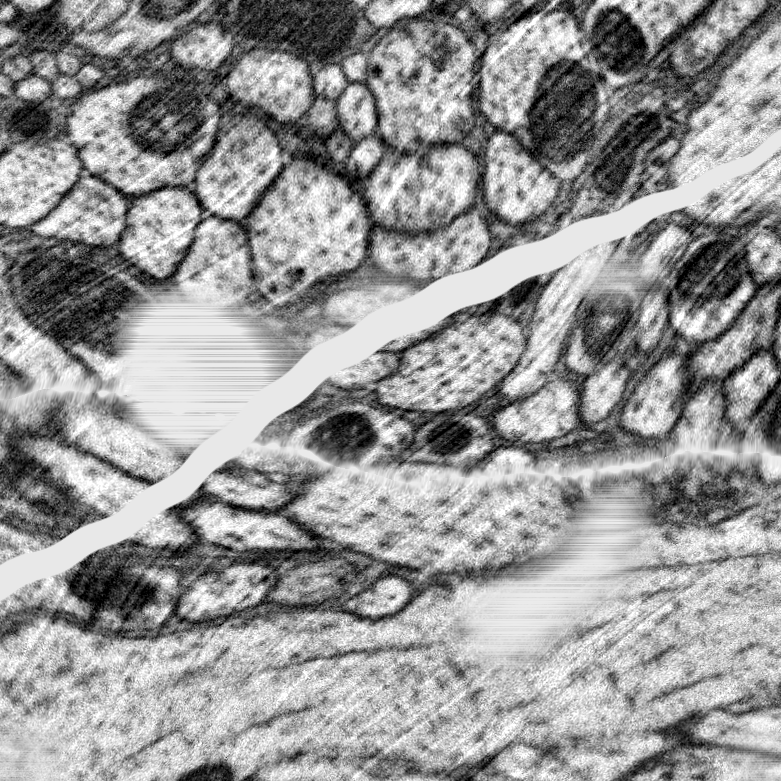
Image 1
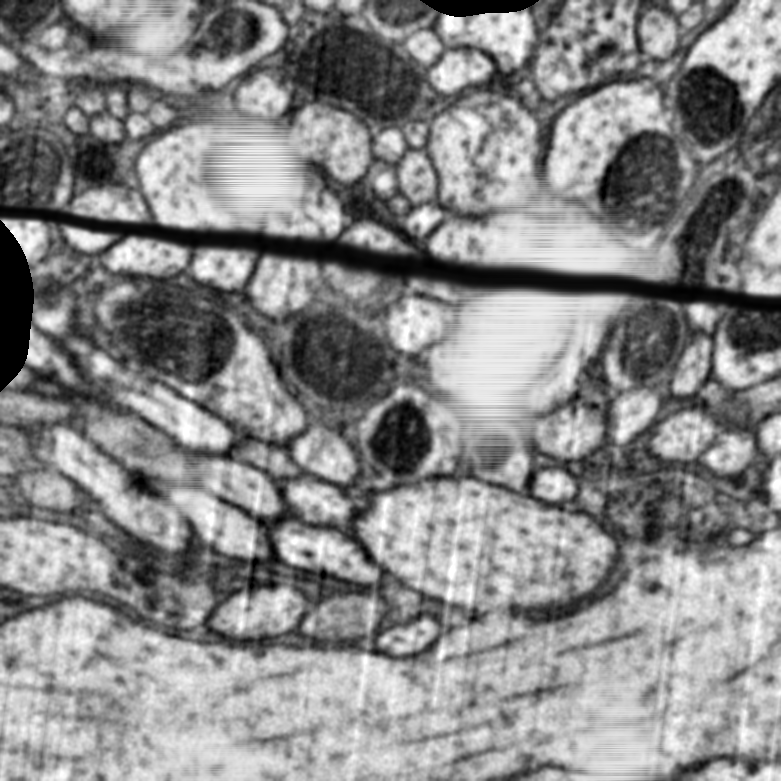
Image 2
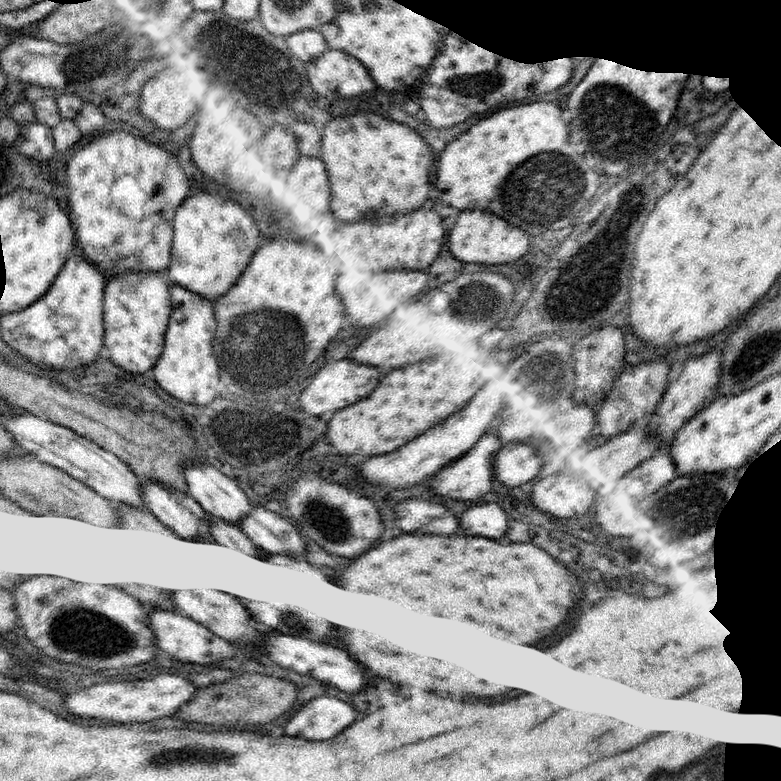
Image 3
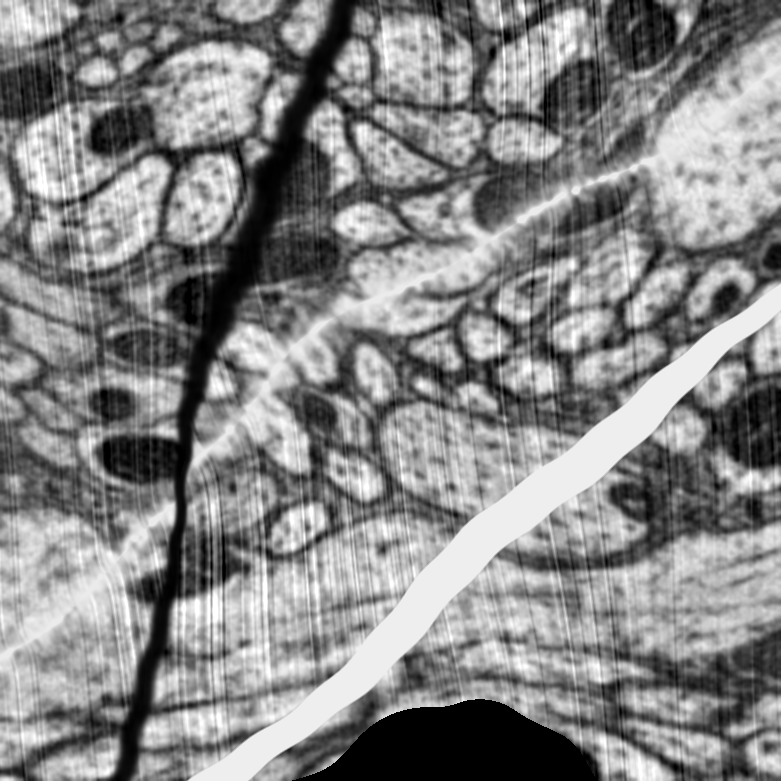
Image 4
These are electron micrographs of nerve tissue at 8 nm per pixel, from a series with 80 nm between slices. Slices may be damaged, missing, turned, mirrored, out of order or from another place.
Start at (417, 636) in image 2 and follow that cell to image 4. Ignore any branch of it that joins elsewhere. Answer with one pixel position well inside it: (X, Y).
(294, 530)

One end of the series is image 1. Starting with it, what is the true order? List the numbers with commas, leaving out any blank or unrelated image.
1, 2, 3, 4

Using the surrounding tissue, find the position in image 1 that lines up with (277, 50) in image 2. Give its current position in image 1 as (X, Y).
(211, 7)

